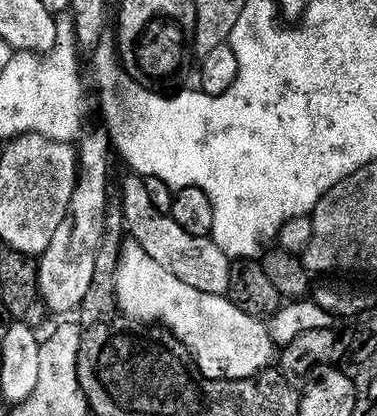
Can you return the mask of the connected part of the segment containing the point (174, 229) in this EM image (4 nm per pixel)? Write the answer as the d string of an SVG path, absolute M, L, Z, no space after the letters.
M135 173L129 176L124 183L124 192L120 195L124 202L124 219L128 222L129 233L132 234L129 236L138 245L142 245L142 249L146 249L146 253L150 253L150 257L154 257L154 261L162 265L162 269L174 273L178 281L186 281L186 285L194 285L194 289L202 293L227 296L232 272L228 255L222 253L222 249L218 249L211 238L203 239L186 233L182 225L174 222L171 214L154 209L154 201L150 201L150 193L146 193L144 179Z

